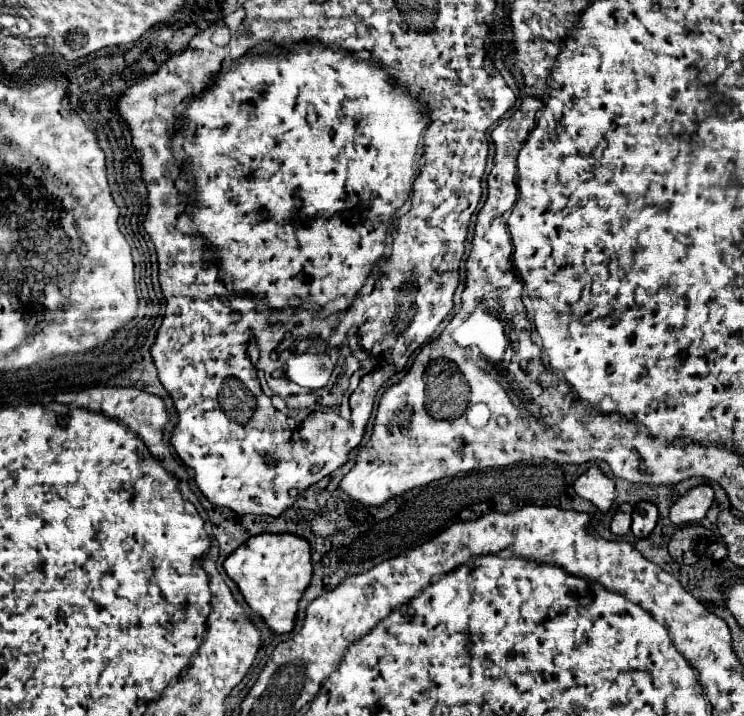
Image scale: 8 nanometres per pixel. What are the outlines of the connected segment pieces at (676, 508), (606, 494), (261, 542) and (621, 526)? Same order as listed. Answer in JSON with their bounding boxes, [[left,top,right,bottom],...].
[[669,485,713,525],[573,467,615,513],[225,533,313,633],[611,503,633,535]]

